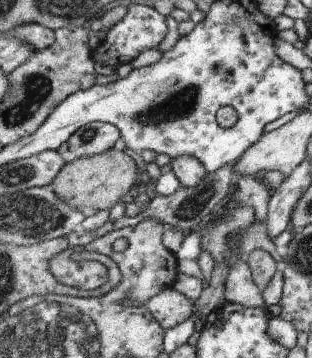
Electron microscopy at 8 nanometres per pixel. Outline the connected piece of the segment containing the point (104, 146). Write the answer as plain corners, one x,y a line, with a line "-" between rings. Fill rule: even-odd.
95,121
94,123
89,123
79,128
79,130
68,140
68,146
69,150
74,151
76,156
80,159
81,157
109,152
113,147
120,146
122,141
122,134
115,124

